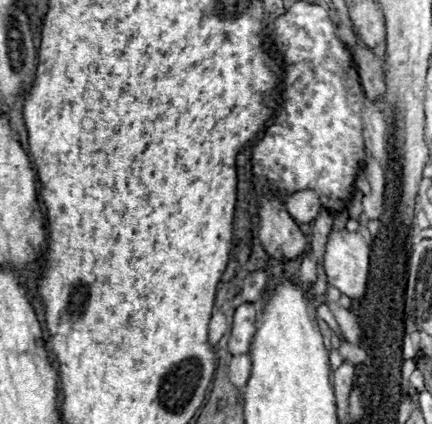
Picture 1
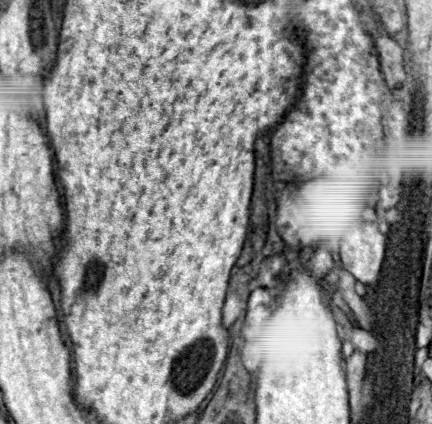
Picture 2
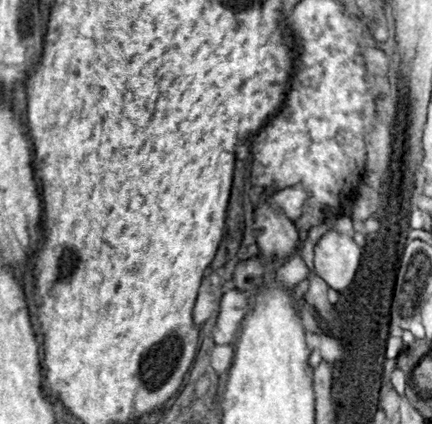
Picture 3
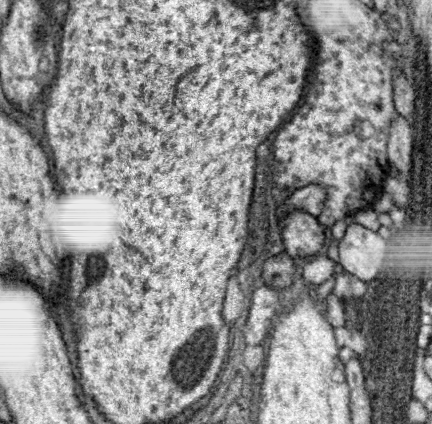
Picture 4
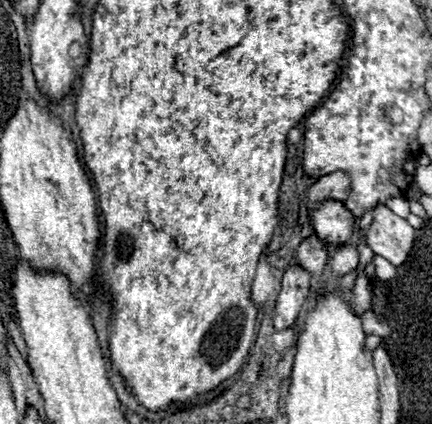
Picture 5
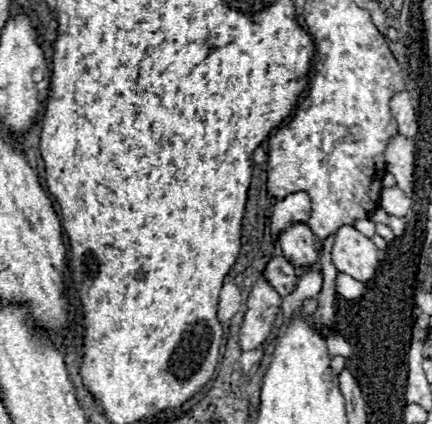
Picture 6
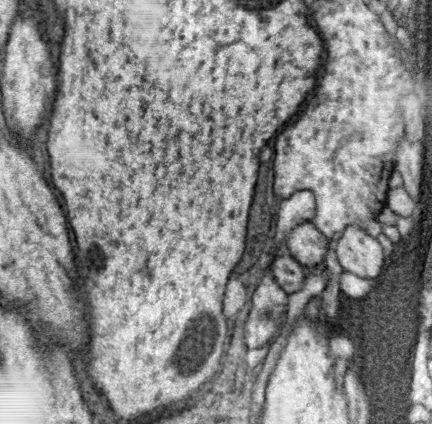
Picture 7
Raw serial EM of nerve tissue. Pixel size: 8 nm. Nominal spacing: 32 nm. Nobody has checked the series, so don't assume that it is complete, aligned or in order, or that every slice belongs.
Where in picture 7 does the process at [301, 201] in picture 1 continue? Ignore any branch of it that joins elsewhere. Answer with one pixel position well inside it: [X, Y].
[301, 207]

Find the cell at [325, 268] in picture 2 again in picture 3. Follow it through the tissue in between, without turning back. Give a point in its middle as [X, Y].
[294, 272]

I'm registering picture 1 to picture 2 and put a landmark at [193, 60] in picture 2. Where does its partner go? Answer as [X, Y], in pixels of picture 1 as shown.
[173, 77]

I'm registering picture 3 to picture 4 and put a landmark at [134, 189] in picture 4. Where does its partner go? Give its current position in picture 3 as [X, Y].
[112, 184]

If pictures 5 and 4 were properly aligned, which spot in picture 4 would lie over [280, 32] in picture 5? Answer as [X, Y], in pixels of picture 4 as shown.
[249, 49]

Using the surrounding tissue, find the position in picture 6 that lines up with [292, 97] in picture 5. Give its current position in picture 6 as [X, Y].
[254, 117]

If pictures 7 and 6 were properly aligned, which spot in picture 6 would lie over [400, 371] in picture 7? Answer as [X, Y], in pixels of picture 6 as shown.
[395, 373]

